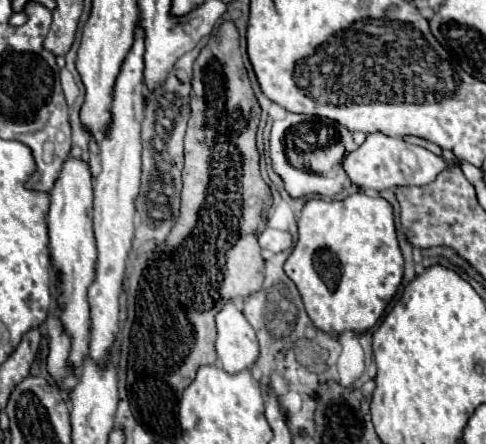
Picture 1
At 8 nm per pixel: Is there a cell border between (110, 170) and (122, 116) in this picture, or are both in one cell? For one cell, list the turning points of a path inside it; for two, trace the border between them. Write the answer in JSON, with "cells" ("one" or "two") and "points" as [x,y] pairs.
{"cells":"one","points":[[121,143]]}

